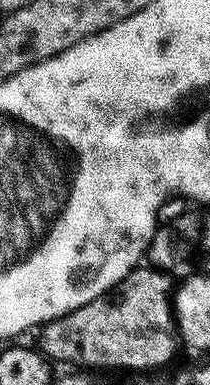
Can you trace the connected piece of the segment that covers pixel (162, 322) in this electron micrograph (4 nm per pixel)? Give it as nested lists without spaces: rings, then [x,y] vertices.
[[[153,268],[142,269],[131,270],[126,279],[118,283],[108,296],[77,306],[74,310],[67,310],[58,318],[43,321],[36,334],[37,349],[62,368],[109,366],[116,363],[117,358],[130,362],[133,358],[143,360],[170,355],[176,348],[176,340],[172,335],[172,285],[170,286],[169,280],[166,279],[169,277],[163,271]]]

